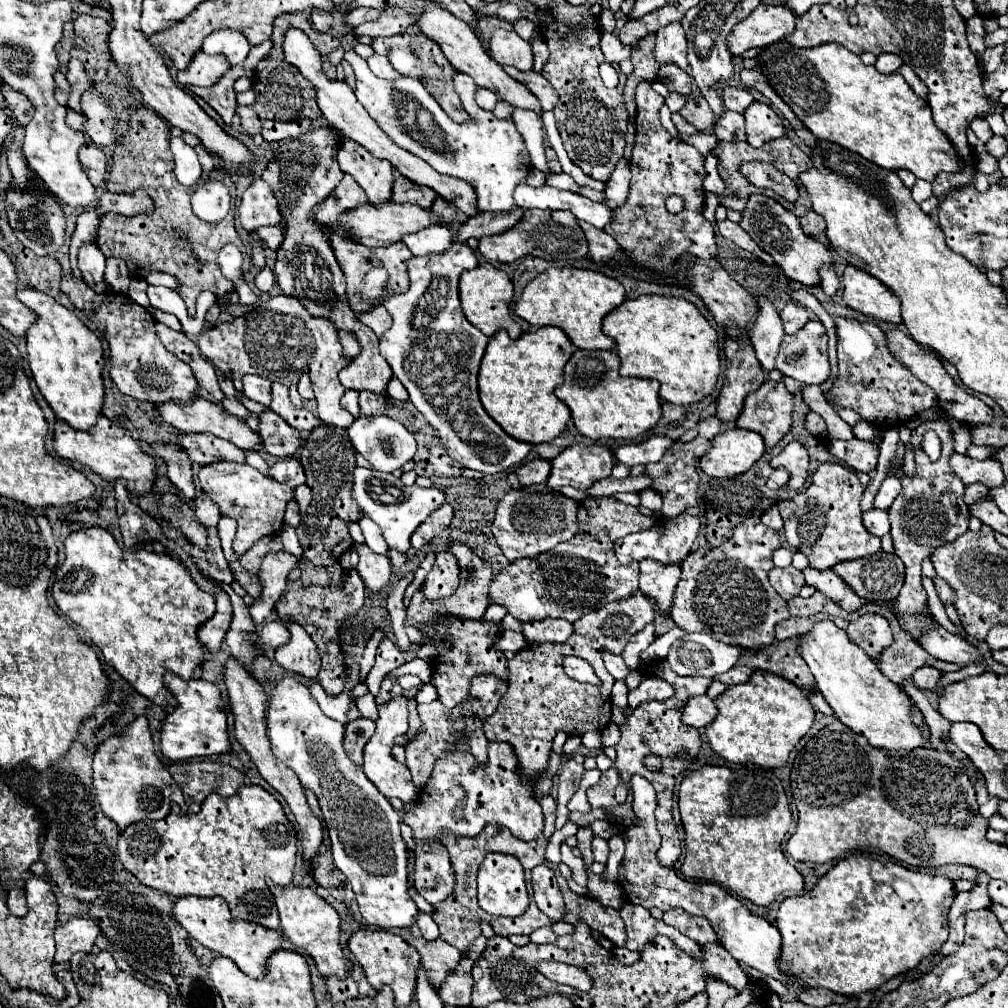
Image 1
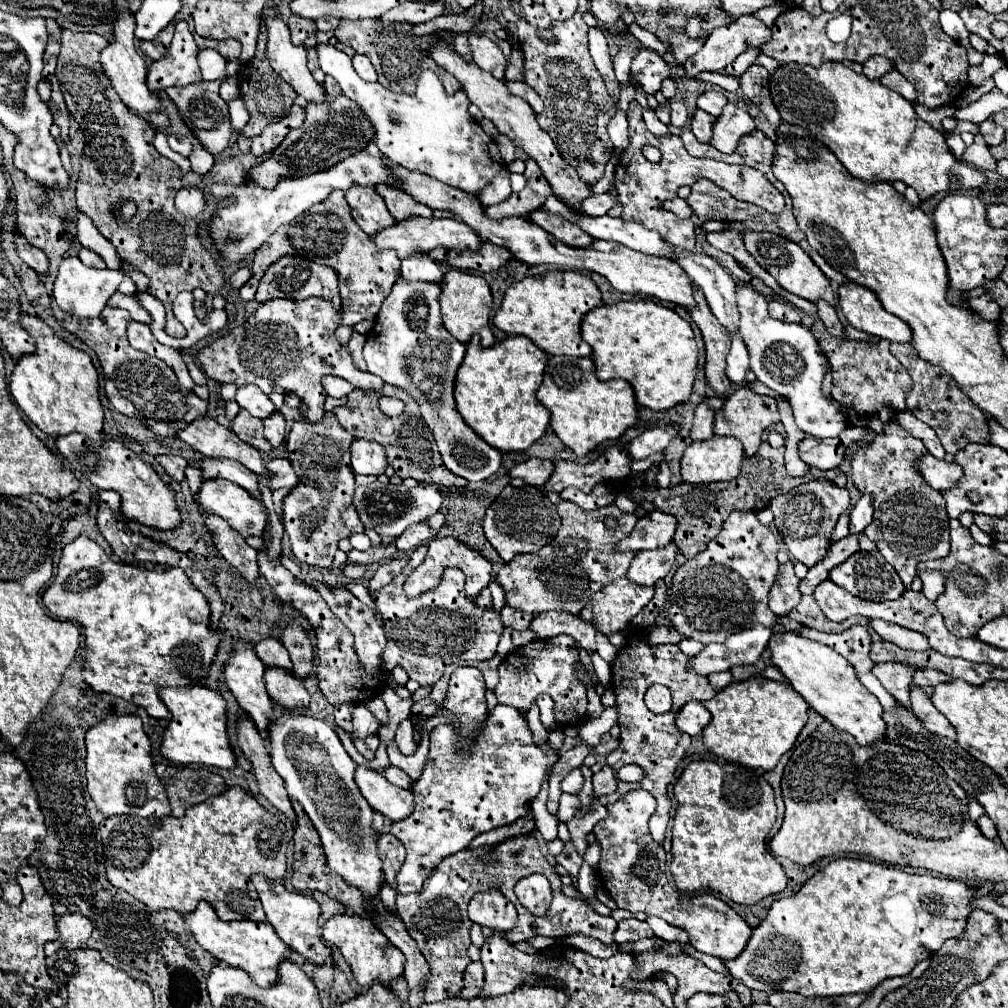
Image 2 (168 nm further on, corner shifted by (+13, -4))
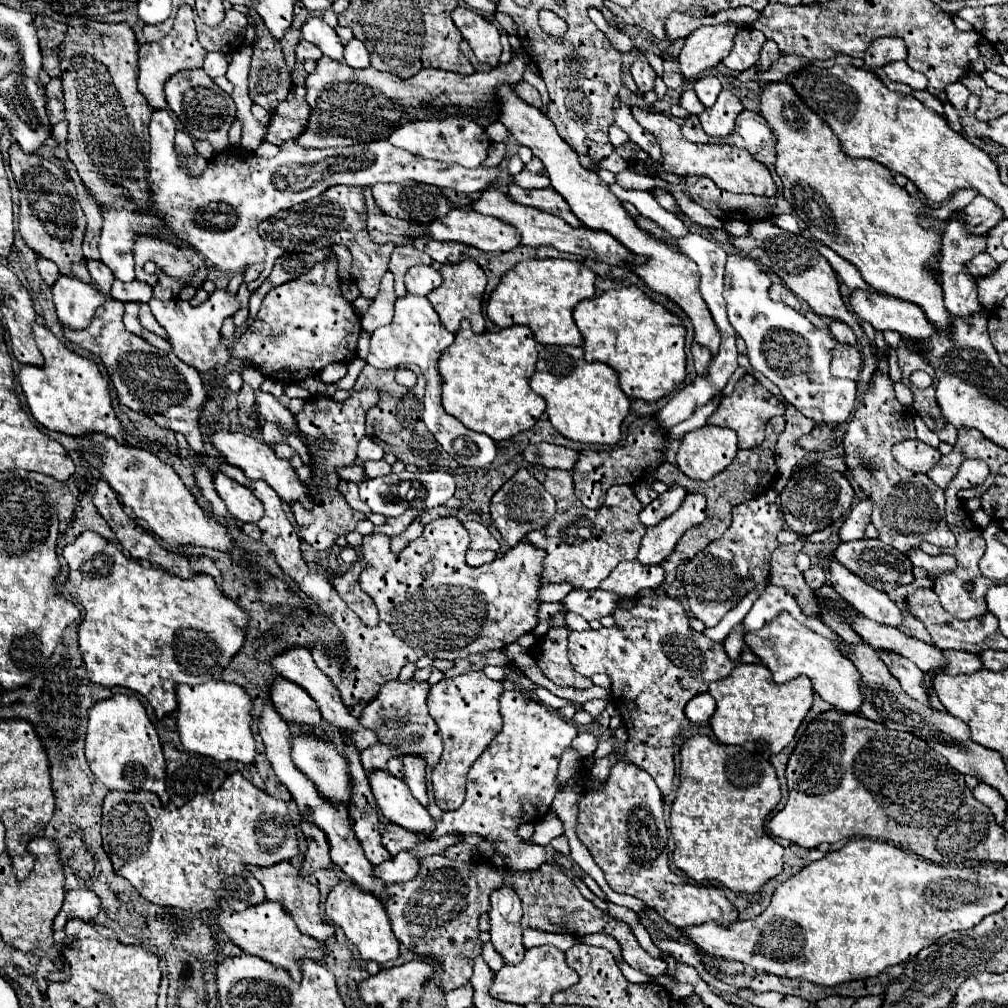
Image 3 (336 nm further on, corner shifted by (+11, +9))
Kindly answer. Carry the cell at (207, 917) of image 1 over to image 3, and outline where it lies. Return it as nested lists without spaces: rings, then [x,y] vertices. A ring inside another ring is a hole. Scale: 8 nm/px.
[[[265,900],[257,906],[249,906],[243,912],[233,912],[225,902],[221,902],[221,914],[219,914],[219,926],[225,930],[225,934],[245,952],[245,954],[255,954],[263,960],[273,962],[275,966],[281,966],[291,972],[291,978],[295,982],[301,982],[301,968],[297,966],[299,960],[309,958],[309,960],[323,960],[327,954],[327,944],[317,942],[305,934],[301,934],[293,922],[293,918],[283,910],[281,904]]]

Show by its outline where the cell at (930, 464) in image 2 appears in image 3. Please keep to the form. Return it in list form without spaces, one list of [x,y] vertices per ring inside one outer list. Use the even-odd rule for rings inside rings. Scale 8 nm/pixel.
[[[915,438],[915,440],[905,440],[893,446],[893,458],[911,472],[927,474],[939,462],[941,454],[935,448]]]

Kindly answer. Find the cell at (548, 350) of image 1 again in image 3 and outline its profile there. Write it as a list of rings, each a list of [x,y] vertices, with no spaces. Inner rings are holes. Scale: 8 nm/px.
[[[461,320],[453,346],[439,358],[443,380],[441,406],[463,426],[487,434],[491,440],[509,440],[529,430],[545,412],[545,400],[533,394],[529,378],[537,362],[537,342],[527,326],[511,326],[499,332],[473,334],[471,324]]]

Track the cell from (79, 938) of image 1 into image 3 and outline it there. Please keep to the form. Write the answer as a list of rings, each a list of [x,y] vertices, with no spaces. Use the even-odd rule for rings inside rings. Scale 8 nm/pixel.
[[[71,890],[65,894],[63,908],[57,914],[53,928],[61,930],[67,924],[67,920],[71,920],[71,918],[79,918],[79,920],[89,922],[91,918],[97,916],[99,908],[101,908],[101,900],[91,890]]]

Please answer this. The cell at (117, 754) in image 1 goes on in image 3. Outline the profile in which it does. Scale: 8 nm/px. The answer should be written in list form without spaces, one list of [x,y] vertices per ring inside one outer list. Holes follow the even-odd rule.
[[[115,694],[107,700],[99,700],[89,710],[85,758],[91,772],[109,790],[147,790],[155,792],[163,804],[169,802],[165,792],[165,758],[161,752],[161,742],[143,704],[135,696]]]

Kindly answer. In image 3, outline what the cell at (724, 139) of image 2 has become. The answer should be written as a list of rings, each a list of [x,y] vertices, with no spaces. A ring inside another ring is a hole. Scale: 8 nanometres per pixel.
[[[721,90],[713,108],[705,108],[699,114],[699,122],[709,136],[723,138],[733,132],[735,118],[739,116],[739,112],[743,112],[741,100],[735,94],[731,94],[729,90]]]

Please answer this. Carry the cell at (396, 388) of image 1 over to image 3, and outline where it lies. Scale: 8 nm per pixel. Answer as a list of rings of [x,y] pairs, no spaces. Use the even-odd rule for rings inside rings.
[[[329,256],[307,274],[267,292],[257,320],[235,340],[235,360],[249,360],[267,378],[285,384],[301,382],[317,376],[331,362],[351,362],[359,332],[359,316],[341,294],[337,260]]]

